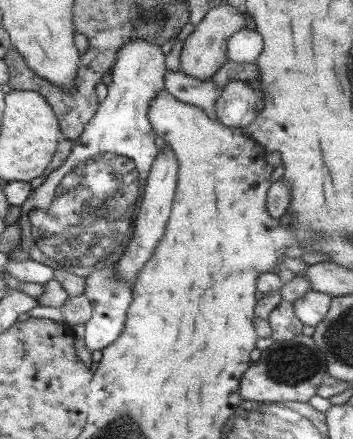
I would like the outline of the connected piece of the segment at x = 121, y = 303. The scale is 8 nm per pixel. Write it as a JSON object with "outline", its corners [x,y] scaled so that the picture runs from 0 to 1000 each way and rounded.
{"outline":[[[323,606],[280,613],[241,636],[241,679],[258,692],[258,722],[238,736],[235,777],[252,800],[286,800],[337,768],[360,727],[363,699],[374,690],[371,642],[351,645],[329,636]]]}

